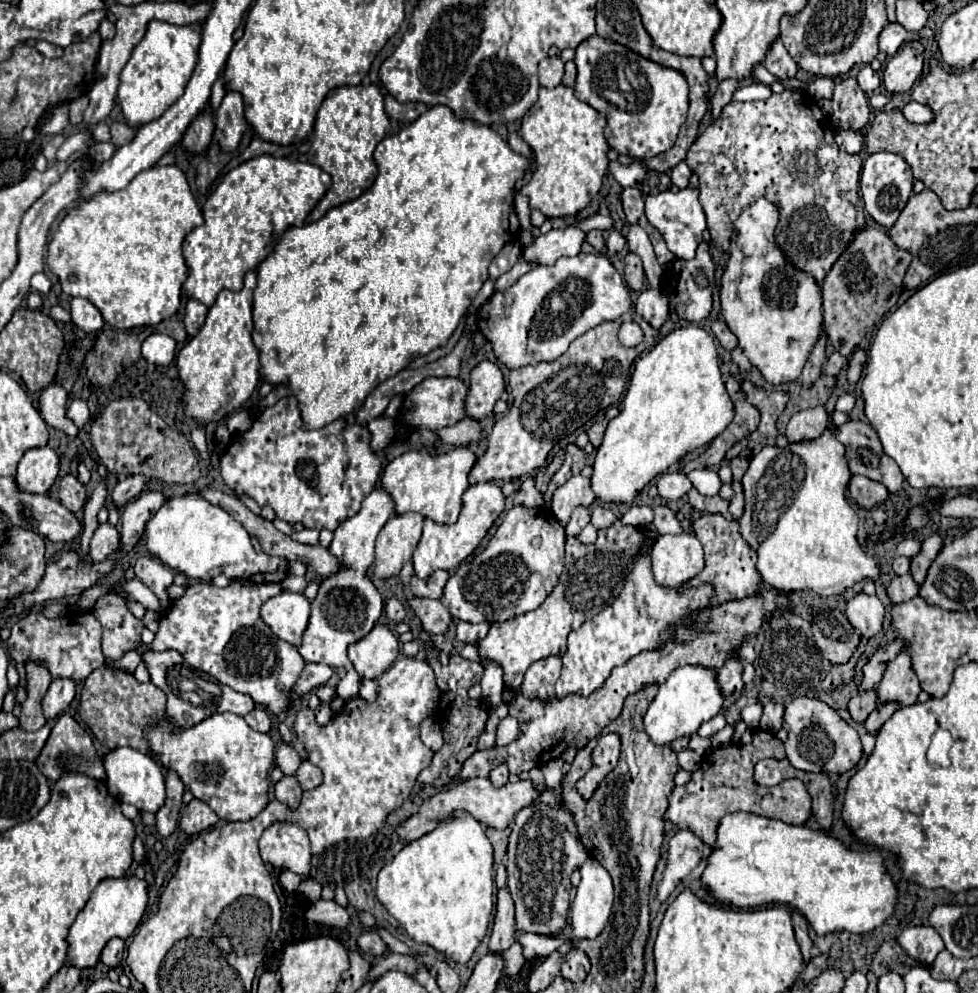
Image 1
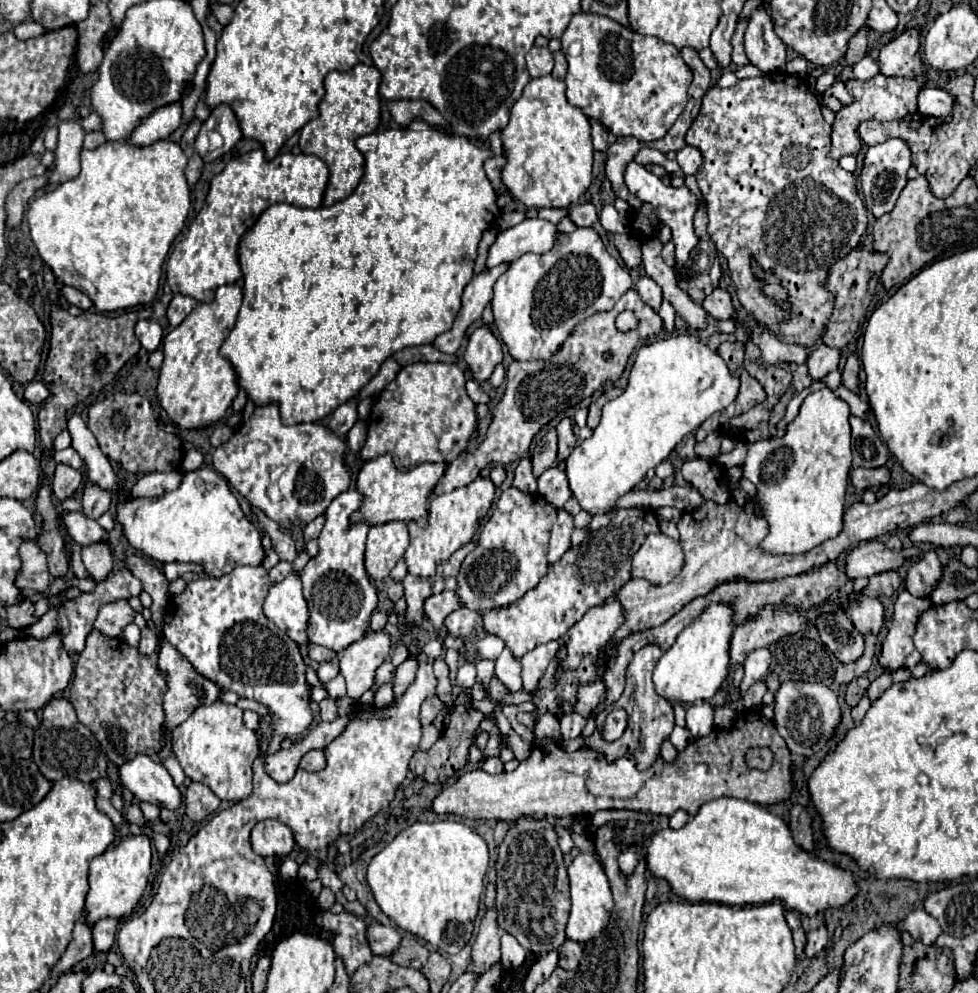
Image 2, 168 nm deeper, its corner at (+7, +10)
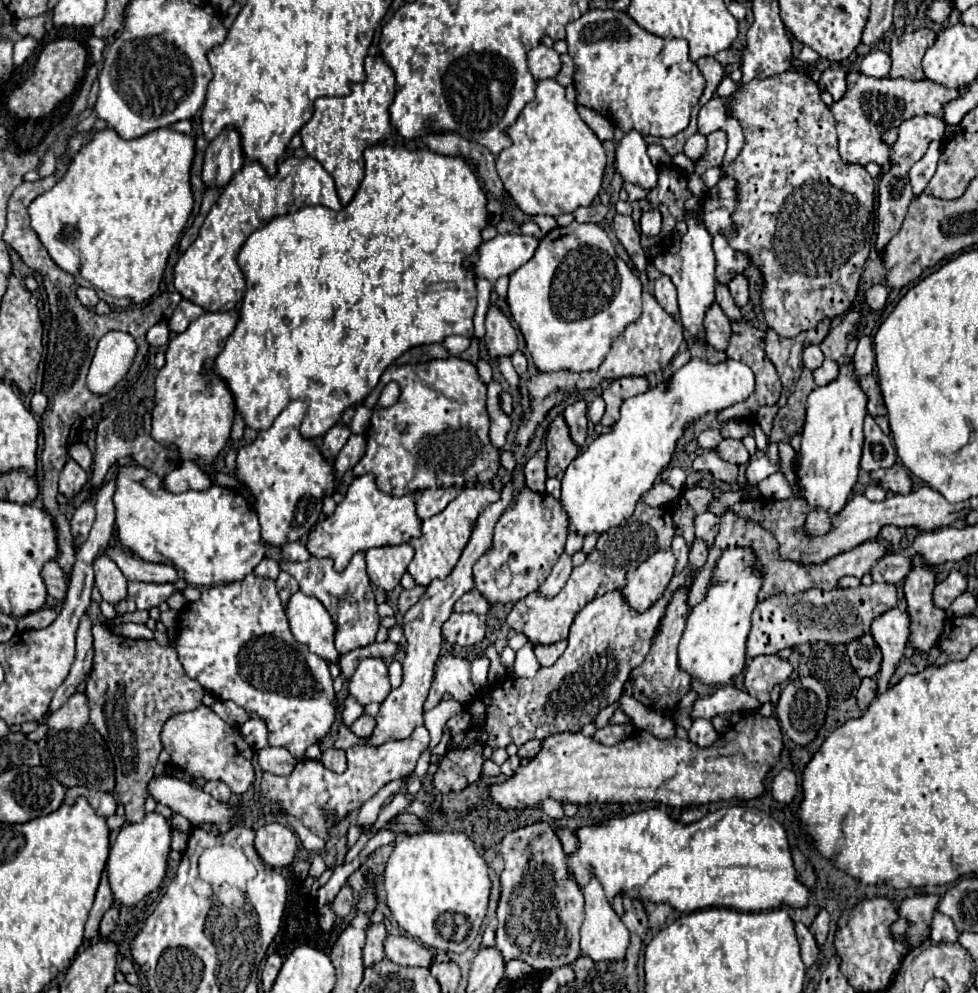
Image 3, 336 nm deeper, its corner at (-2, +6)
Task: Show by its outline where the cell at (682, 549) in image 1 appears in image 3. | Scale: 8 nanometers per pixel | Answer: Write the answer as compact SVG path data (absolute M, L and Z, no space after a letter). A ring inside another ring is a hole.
M658 550L638 566L634 576L626 576L624 596L638 612L646 610L668 586L676 572L676 556L672 550Z

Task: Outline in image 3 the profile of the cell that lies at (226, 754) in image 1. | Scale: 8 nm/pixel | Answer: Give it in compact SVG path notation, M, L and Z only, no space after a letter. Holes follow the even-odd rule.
M208 706L172 716L172 720L164 724L160 738L164 750L172 752L172 764L190 772L196 780L222 780L234 794L244 794L254 784L254 748L236 726L226 724Z

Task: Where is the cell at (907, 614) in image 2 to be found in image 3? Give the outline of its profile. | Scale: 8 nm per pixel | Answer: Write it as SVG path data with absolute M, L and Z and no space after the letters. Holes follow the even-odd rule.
M916 560L912 572L904 580L904 596L910 616L908 646L920 652L928 652L938 642L946 618L946 612L932 602L932 590L936 586L934 578L936 574Z

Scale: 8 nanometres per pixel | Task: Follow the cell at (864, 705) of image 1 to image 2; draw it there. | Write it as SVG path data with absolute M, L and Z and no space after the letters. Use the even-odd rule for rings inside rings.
M859 676L859 678L851 680L847 690L845 690L845 702L853 708L861 700L861 696L867 692L867 688L869 688L869 678L867 676Z

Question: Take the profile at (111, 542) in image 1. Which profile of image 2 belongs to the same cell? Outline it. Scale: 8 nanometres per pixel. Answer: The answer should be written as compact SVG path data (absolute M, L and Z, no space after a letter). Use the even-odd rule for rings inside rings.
M97 542L97 544L83 546L81 558L83 558L83 564L85 564L89 576L91 576L95 582L105 580L105 578L111 574L113 558L111 558L111 552L109 552L109 546L107 546L107 544Z

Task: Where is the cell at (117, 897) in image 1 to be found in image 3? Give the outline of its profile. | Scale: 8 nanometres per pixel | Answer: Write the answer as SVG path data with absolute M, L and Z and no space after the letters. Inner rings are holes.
M146 814L140 824L128 824L120 830L116 844L108 856L108 882L114 894L114 902L122 906L136 906L144 896L156 890L166 874L166 862L170 854L170 826L160 814Z

